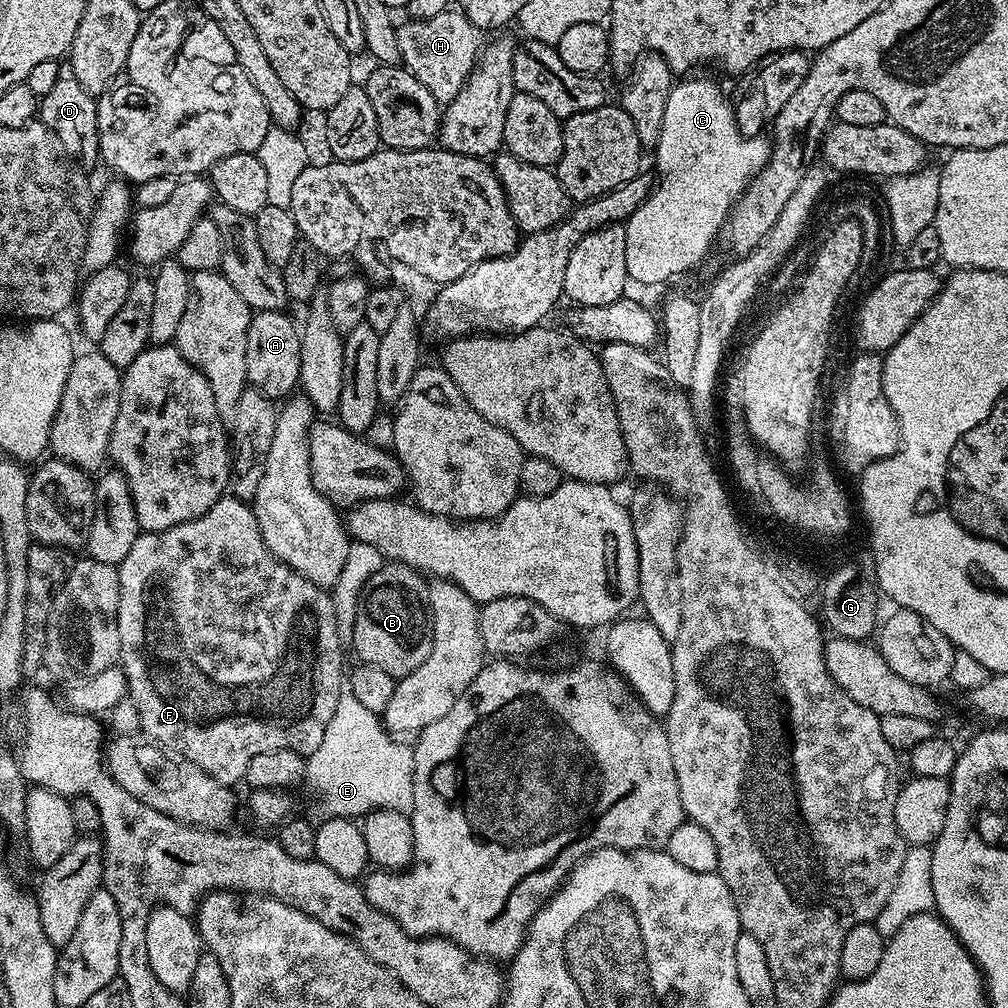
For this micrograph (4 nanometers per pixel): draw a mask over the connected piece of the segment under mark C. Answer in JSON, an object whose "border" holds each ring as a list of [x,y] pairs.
{"border":[[[693,75],[691,78],[684,78],[681,82],[673,83],[670,90],[670,98],[666,98],[666,114],[662,117],[662,130],[658,134],[658,142],[654,149],[656,155],[656,172],[658,179],[655,181],[652,192],[646,198],[646,202],[642,202],[642,206],[638,206],[638,210],[634,210],[632,217],[624,224],[626,230],[626,270],[628,271],[629,281],[640,284],[660,284],[663,280],[668,280],[671,276],[680,276],[683,272],[688,272],[691,268],[696,268],[708,256],[708,251],[712,248],[712,243],[717,243],[720,235],[720,227],[724,225],[725,218],[732,211],[734,201],[739,198],[748,187],[753,176],[763,168],[768,161],[768,156],[772,153],[772,145],[763,135],[743,136],[740,133],[740,125],[737,121],[733,105],[728,104],[728,100],[724,97],[724,92],[712,80],[707,80],[704,76]]]}

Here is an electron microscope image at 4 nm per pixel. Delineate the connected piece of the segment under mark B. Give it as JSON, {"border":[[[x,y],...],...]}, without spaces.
{"border":[[[385,562],[360,591],[350,639],[357,661],[378,666],[397,678],[418,670],[418,666],[426,662],[432,645],[428,580],[410,566]]]}

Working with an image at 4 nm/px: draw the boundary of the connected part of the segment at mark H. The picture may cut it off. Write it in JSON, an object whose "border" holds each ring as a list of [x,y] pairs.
{"border":[[[447,10],[429,20],[408,18],[405,21],[405,24],[396,25],[400,64],[414,74],[430,94],[434,94],[437,102],[453,100],[482,55],[481,29],[476,28],[460,10]]]}

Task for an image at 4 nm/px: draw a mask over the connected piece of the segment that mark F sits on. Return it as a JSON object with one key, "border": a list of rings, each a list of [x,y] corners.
{"border":[[[225,494],[220,497],[218,502],[214,502],[214,506],[210,506],[210,510],[206,510],[206,514],[202,514],[190,522],[182,522],[178,526],[170,526],[170,530],[162,530],[161,532],[141,531],[140,537],[134,542],[134,546],[130,546],[130,554],[126,554],[126,558],[122,558],[122,562],[118,565],[118,614],[116,615],[116,621],[118,622],[118,642],[120,643],[118,664],[123,671],[125,680],[128,682],[126,696],[127,699],[134,702],[134,706],[138,706],[140,732],[151,743],[160,745],[161,748],[175,754],[181,760],[189,760],[194,766],[206,770],[206,774],[210,774],[210,778],[214,778],[218,782],[229,786],[236,786],[236,783],[239,785],[246,774],[246,766],[250,766],[250,758],[256,757],[257,754],[266,754],[266,750],[294,750],[306,758],[311,756],[314,750],[318,750],[319,744],[322,743],[322,737],[326,735],[326,726],[330,726],[330,718],[334,718],[334,710],[338,706],[338,698],[346,684],[344,652],[340,649],[342,634],[336,625],[332,597],[320,585],[310,582],[302,573],[294,571],[289,564],[283,564],[281,560],[276,559],[276,555],[266,546],[266,542],[258,530],[258,518],[252,510],[251,503],[238,500],[231,494]]]}

